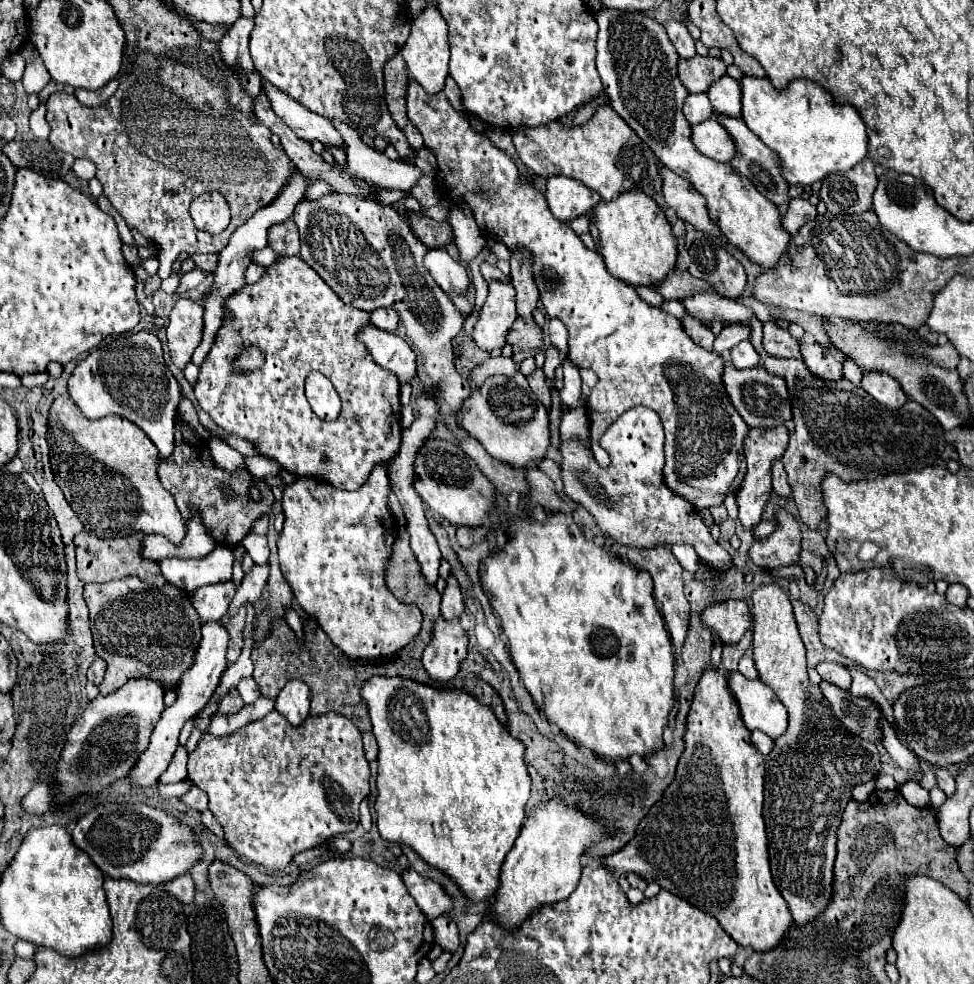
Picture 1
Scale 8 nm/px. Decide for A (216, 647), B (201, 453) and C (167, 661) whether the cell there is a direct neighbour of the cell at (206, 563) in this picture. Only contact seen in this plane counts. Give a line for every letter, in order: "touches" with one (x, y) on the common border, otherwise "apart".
A: apart
B: touches (224, 546)
C: touches (179, 588)

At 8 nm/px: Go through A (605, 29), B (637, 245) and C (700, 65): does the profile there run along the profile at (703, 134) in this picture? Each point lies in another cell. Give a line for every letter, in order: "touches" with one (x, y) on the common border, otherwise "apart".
A: touches (703, 152)
B: apart
C: apart

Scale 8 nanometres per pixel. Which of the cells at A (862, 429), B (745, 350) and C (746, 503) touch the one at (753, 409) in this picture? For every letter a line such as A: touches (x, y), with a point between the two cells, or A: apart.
A: touches (786, 384)
B: touches (739, 368)
C: touches (768, 427)

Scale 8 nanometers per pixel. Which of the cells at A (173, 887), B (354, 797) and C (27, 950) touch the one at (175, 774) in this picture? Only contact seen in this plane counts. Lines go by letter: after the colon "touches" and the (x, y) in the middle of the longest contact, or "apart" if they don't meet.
A: apart
B: touches (187, 763)
C: apart

